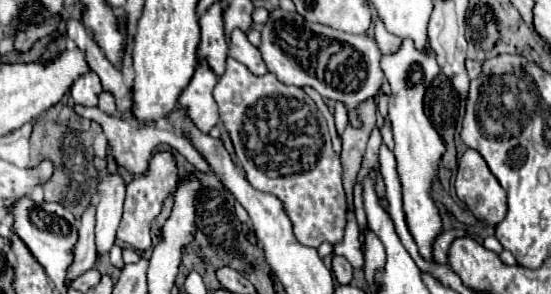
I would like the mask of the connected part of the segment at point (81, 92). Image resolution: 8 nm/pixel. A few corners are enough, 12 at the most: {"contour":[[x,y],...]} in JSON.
{"contour":[[87,71],[71,87],[75,103],[95,107],[103,91],[99,77]]}

